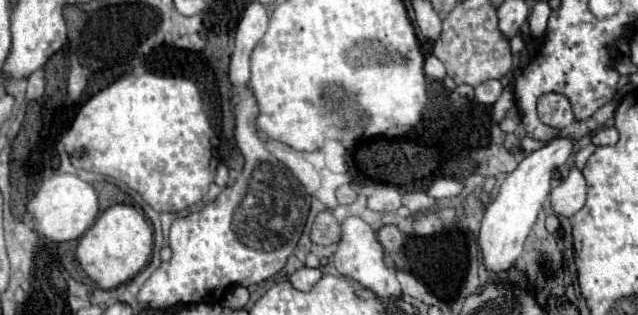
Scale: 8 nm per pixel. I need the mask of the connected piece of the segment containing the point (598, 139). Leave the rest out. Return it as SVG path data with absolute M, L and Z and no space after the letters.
M613 126L611 128L601 128L593 134L593 144L595 146L609 146L609 144L615 144L617 140L619 140L619 134Z

